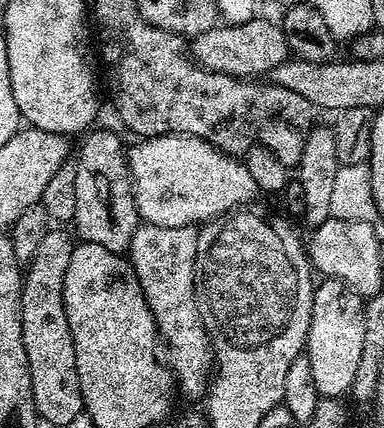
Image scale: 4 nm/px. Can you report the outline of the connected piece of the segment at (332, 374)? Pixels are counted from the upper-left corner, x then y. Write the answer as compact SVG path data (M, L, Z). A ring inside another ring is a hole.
M324 277L315 284L306 354L320 397L344 397L352 390L352 382L362 361L365 306L361 295L350 290L340 279Z

